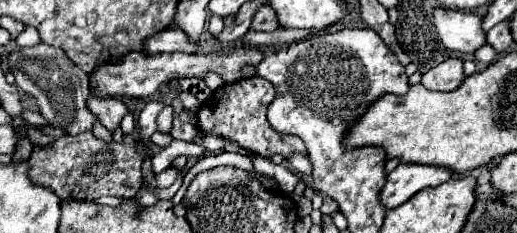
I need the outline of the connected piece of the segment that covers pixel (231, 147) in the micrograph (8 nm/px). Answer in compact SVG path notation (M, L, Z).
M225 140L224 146L215 152L206 151L205 157L220 155L225 152L238 153L244 156L253 155L252 152L242 148L237 142Z

